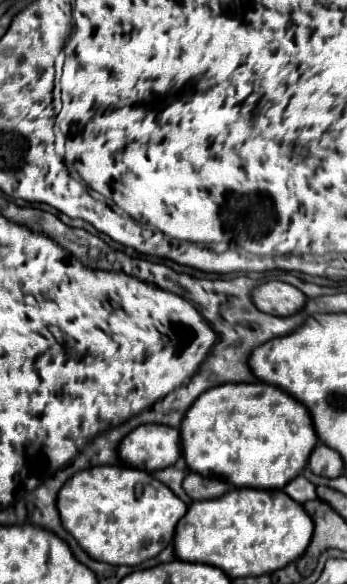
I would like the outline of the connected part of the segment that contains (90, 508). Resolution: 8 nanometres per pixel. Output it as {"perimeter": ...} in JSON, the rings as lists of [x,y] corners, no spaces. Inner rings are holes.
{"perimeter":[[[94,466],[76,472],[58,492],[58,514],[62,526],[76,538],[80,548],[94,560],[106,564],[136,566],[160,554],[174,538],[174,528],[186,512],[186,504],[150,472],[128,466]]]}

